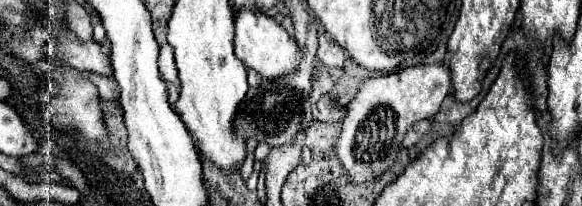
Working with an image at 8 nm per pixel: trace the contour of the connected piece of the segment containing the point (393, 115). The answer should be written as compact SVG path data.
M443 61L405 67L397 73L365 79L355 99L347 105L343 131L337 143L337 157L347 169L349 179L353 183L367 183L395 165L395 153L401 149L405 131L421 119L431 119L449 91L451 71Z

